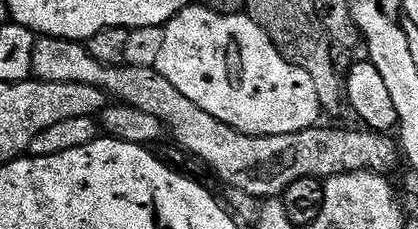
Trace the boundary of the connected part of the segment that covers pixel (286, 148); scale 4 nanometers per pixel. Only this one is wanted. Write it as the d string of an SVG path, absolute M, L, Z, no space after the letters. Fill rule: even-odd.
M47 37L37 38L34 45L34 61L32 62L32 74L41 83L50 81L62 81L63 83L73 83L74 85L94 85L102 89L105 95L113 97L121 103L130 105L134 109L142 109L142 113L150 113L150 117L158 117L162 121L165 132L169 136L173 135L175 146L181 151L192 155L196 159L201 159L214 174L220 178L219 182L226 186L233 186L242 189L245 193L250 193L254 198L261 201L271 200L273 197L283 196L284 191L294 181L303 179L319 179L327 181L333 175L349 175L352 171L375 171L377 173L389 173L394 167L394 159L398 157L398 143L391 134L379 131L343 131L340 127L324 127L317 125L310 129L302 129L298 133L282 133L274 137L258 137L257 135L243 135L238 133L230 125L210 117L206 109L202 109L198 103L190 101L166 77L162 77L160 72L151 67L111 67L102 65L100 61L94 61L88 55L88 48L83 42L70 39L49 39Z

